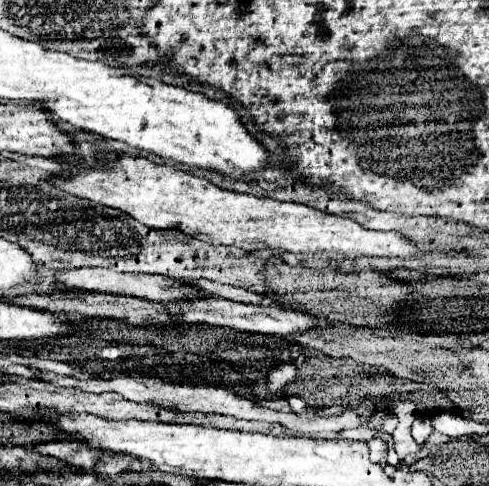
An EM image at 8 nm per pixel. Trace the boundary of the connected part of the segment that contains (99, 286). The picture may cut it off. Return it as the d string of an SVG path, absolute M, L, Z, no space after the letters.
M91 267L91 269L73 269L73 271L65 271L65 273L57 273L55 279L59 283L63 283L67 289L83 289L83 291L97 291L97 293L111 293L111 295L131 295L131 297L139 297L139 299L149 299L149 301L159 301L165 303L167 301L177 301L179 297L197 297L197 289L191 285L185 285L181 281L163 277L163 275L147 275L147 273L117 273L113 269L99 269L99 267Z

